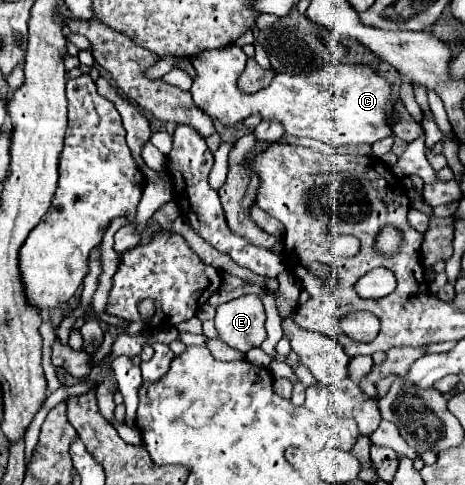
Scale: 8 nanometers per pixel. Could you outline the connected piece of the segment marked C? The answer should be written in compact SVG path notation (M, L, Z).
M237 45L203 51L189 57L195 67L191 95L195 107L219 119L223 125L237 125L249 115L279 121L287 135L311 137L325 141L331 147L375 143L391 133L389 123L395 119L393 101L389 101L391 83L375 73L373 67L363 63L333 63L309 75L283 75L279 73L269 87L257 93L239 89L239 77L245 71L247 55Z

